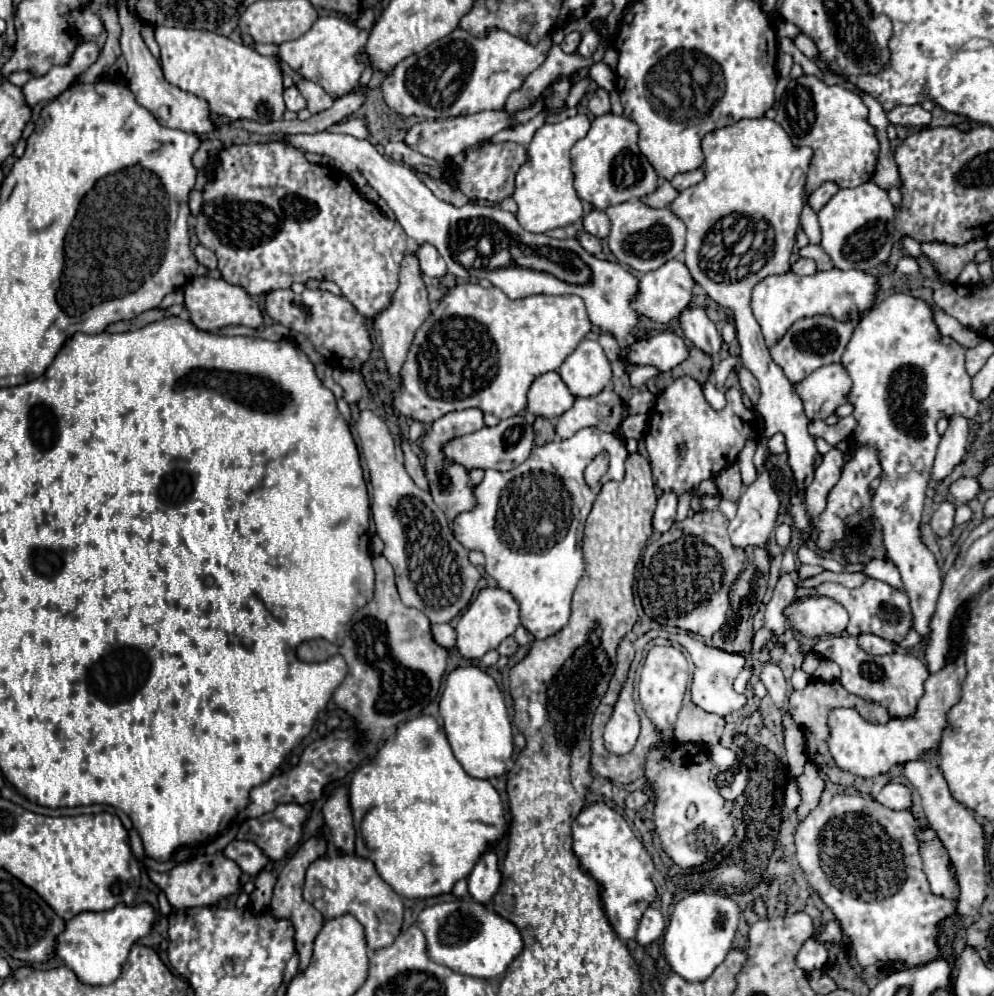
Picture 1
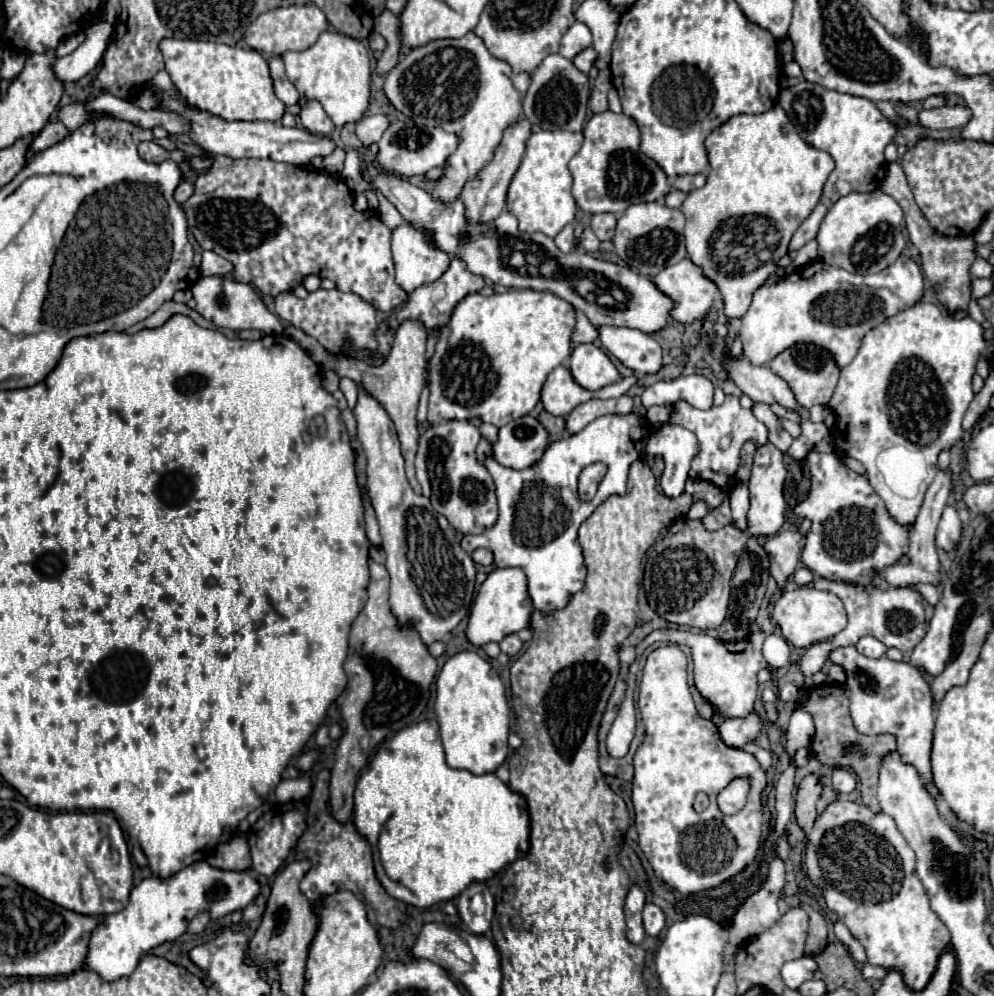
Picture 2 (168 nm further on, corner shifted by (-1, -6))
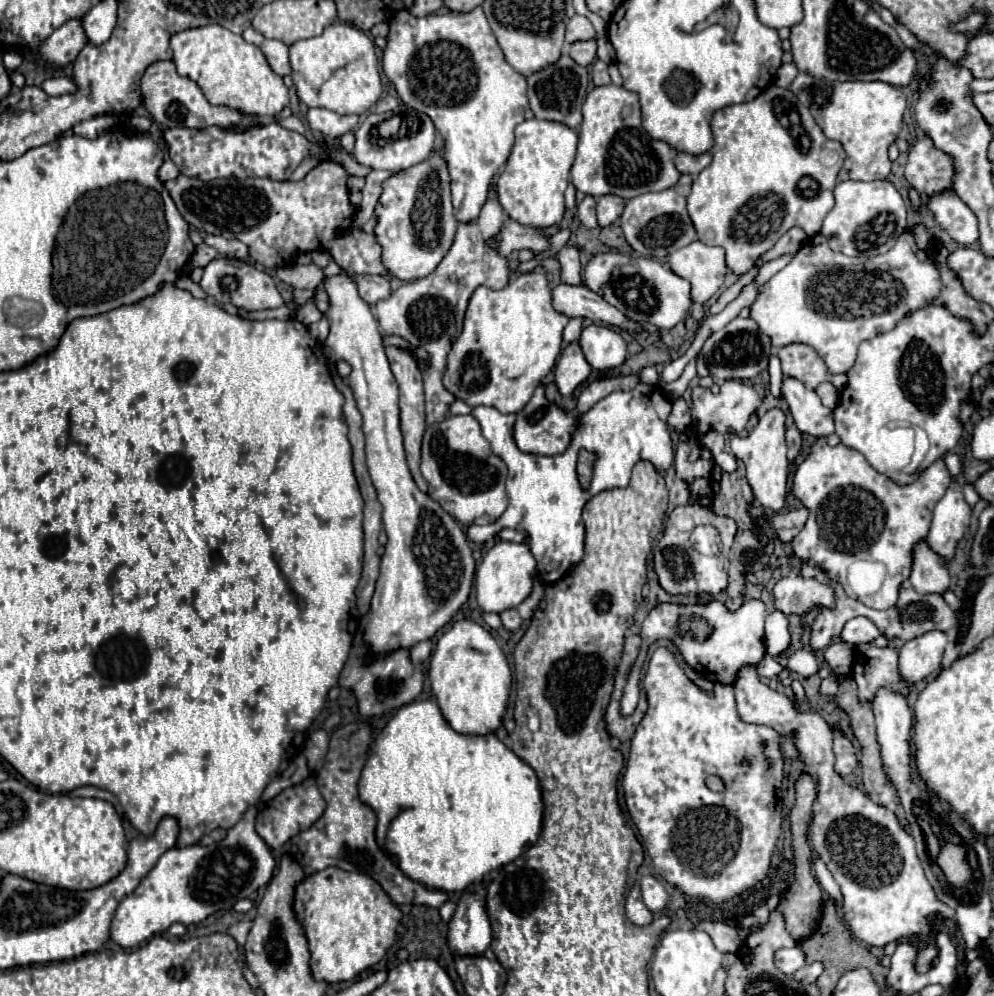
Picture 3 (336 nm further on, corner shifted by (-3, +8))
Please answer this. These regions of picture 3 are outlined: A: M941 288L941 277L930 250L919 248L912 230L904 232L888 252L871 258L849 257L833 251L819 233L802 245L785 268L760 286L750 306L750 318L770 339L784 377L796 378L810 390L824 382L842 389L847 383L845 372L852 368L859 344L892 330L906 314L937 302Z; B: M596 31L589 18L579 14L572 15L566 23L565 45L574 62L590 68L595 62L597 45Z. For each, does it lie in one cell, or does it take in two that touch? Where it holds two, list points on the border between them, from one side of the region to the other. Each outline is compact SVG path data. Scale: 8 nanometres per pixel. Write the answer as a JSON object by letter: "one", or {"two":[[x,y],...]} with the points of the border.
{"A":{"two":[[774,350],[788,343],[807,343],[817,351],[830,371],[844,373]]},"B":{"two":[[594,39],[574,41],[567,47]]}}

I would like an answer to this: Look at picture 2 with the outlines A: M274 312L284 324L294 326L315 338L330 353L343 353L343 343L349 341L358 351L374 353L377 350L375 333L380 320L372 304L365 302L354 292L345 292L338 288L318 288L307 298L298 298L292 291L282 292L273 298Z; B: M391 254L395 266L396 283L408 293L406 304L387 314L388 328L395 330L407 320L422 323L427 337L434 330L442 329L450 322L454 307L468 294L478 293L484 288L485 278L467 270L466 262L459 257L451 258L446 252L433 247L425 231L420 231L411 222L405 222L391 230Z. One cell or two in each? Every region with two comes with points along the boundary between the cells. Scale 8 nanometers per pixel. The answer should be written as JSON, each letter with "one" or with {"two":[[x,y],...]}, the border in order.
{"A":"one","B":{"two":[[451,258],[447,268],[434,281],[419,285],[408,295]]}}

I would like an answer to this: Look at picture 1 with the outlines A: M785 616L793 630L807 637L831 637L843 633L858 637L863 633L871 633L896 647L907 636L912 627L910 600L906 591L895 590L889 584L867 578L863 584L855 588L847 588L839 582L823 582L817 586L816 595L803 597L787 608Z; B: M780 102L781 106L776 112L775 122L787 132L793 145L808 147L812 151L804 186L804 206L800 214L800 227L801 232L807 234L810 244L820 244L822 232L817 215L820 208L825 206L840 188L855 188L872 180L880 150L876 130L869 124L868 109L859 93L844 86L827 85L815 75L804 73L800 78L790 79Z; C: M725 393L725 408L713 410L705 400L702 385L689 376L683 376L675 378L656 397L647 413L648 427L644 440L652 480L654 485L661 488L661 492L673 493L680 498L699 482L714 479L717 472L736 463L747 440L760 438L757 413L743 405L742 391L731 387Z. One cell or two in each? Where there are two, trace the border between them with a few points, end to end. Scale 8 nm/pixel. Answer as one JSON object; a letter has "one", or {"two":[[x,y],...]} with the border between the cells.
{"A":{"two":[[816,595],[829,597],[837,601],[844,608],[848,616],[846,632]]},"B":{"two":[[840,187],[834,181],[823,181],[808,196],[808,203],[816,213]]},"C":"one"}

